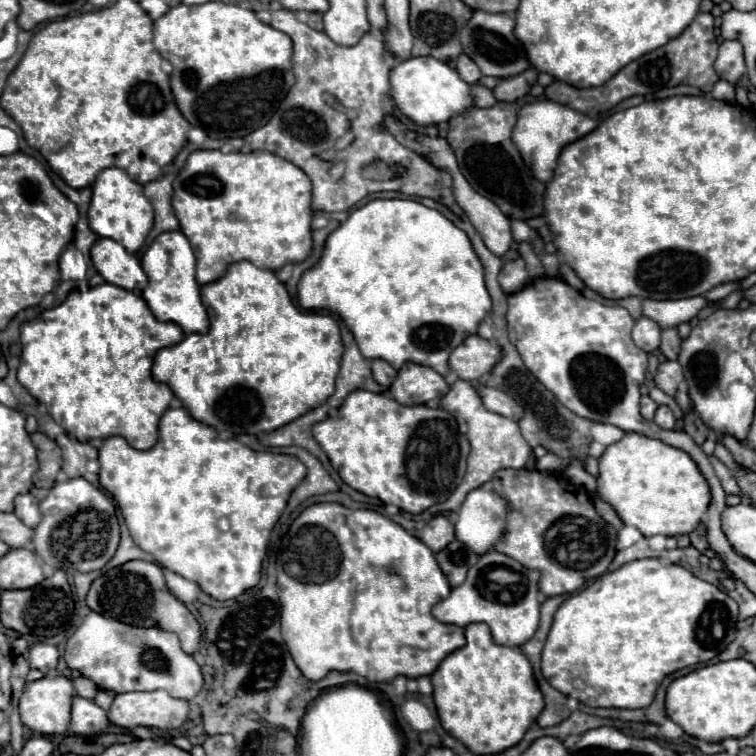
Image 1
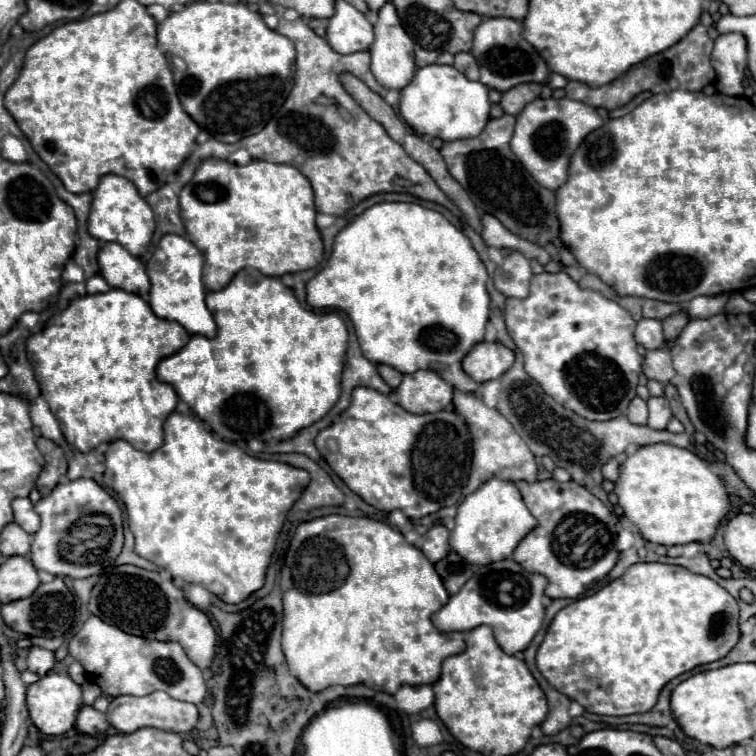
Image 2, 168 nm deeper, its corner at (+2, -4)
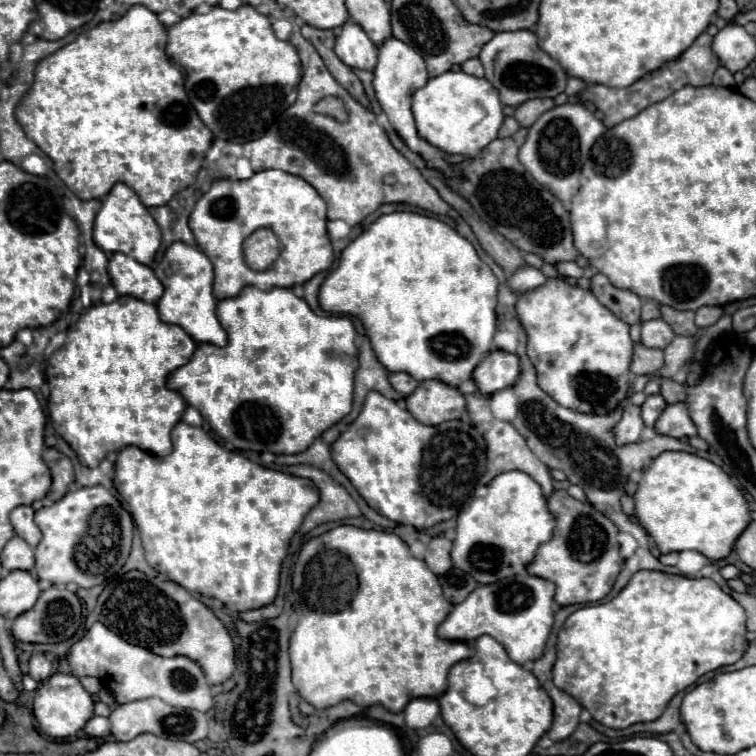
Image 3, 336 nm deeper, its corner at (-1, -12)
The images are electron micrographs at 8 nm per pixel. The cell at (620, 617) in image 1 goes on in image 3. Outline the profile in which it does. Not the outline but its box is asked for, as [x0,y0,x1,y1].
[552,570,746,728]

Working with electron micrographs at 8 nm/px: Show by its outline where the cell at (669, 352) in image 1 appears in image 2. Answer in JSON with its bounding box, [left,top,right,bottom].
[663,310,689,342]

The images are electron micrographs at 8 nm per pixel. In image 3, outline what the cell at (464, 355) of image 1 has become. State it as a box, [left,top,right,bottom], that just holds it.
[472,350,520,394]

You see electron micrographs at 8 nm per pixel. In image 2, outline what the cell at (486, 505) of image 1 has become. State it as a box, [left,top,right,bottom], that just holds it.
[449,478,537,566]

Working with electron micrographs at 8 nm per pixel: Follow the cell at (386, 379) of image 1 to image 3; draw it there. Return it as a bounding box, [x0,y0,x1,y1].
[388,372,418,396]

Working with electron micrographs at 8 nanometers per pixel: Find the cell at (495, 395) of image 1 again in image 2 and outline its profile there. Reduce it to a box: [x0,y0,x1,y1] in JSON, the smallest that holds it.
[307,202,489,392]

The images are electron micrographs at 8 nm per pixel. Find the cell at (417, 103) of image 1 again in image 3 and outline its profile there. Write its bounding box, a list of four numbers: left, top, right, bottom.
[412,70,504,158]

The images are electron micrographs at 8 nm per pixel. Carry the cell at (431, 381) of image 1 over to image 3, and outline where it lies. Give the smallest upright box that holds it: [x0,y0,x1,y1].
[406,380,464,426]

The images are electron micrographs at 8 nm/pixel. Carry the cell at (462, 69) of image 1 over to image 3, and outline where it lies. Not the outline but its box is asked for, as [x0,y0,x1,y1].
[462,58,484,78]

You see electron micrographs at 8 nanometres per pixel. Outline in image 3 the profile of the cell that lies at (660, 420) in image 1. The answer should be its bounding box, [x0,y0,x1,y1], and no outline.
[642,394,666,430]

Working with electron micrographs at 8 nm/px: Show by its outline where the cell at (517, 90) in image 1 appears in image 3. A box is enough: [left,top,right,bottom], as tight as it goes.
[514,100,554,128]

